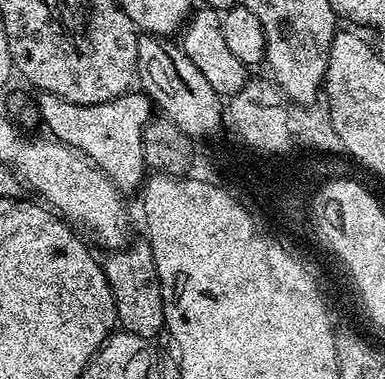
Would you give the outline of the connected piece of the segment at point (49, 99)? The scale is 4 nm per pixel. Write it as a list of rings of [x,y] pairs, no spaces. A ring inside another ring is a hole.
[[[129,92],[106,104],[79,106],[70,104],[53,94],[40,94],[36,98],[41,123],[57,142],[65,142],[84,154],[125,196],[139,191],[146,181],[144,164],[144,127],[154,114],[154,106],[147,94]]]

